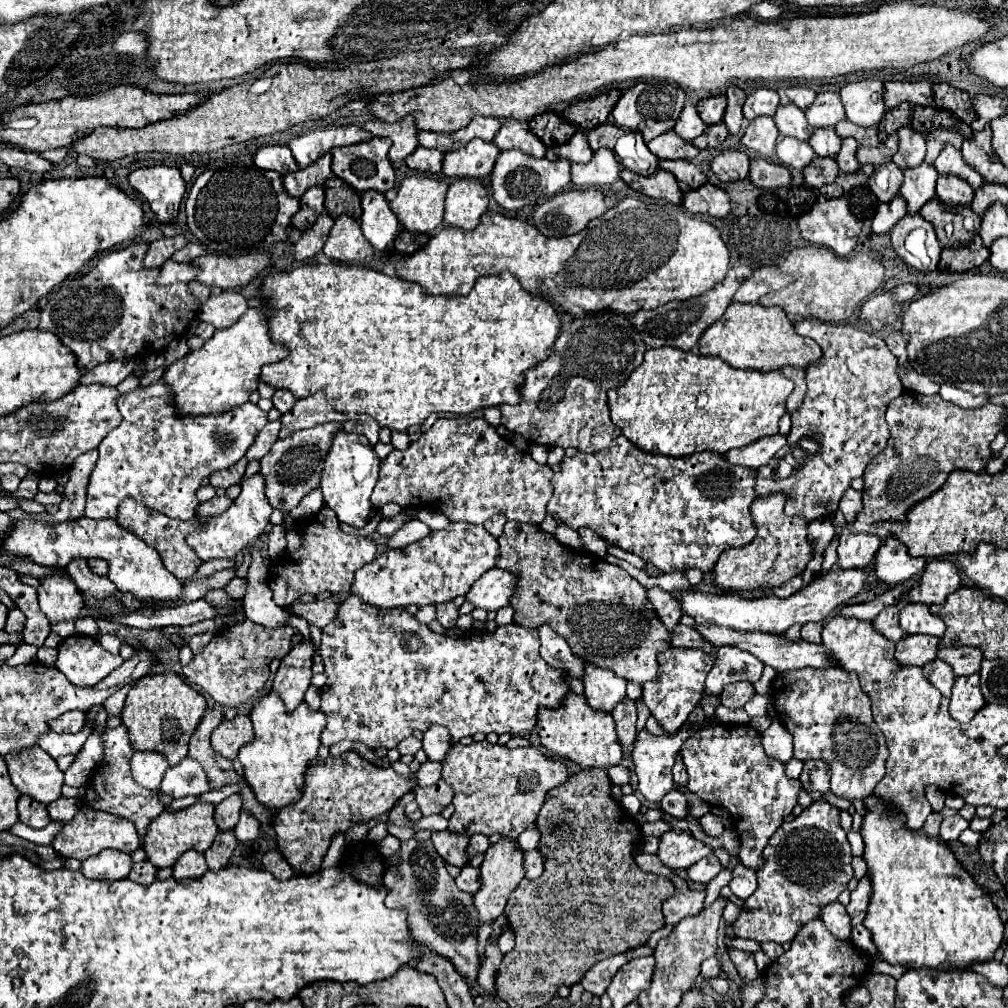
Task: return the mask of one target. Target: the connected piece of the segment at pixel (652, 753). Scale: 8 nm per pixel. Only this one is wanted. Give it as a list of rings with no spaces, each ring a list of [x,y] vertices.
[[[701,723],[699,725],[683,725],[677,735],[673,737],[655,737],[655,735],[649,735],[647,731],[641,731],[637,735],[637,741],[633,745],[633,765],[635,765],[635,775],[639,779],[639,791],[641,795],[651,801],[651,803],[661,803],[661,799],[673,789],[673,775],[671,775],[671,769],[673,769],[673,763],[675,763],[675,753],[681,749],[683,741],[687,737],[691,737],[693,733],[697,733],[697,729],[703,727]]]

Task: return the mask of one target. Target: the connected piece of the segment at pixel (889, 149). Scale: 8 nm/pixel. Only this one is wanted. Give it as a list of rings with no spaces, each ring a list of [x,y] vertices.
[[[889,135],[889,139],[885,143],[881,143],[879,147],[859,147],[857,149],[857,161],[861,165],[883,165],[889,163],[895,155],[899,147],[899,137],[897,135]]]

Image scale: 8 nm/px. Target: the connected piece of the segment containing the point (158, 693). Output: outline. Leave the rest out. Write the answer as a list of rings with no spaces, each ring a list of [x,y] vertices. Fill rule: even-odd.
[[[159,671],[159,673],[149,673],[149,675],[141,677],[133,685],[133,689],[127,695],[121,719],[123,719],[125,727],[129,729],[129,739],[131,739],[131,745],[133,745],[135,751],[155,751],[155,753],[161,753],[167,759],[169,767],[175,767],[179,761],[183,761],[187,757],[189,737],[193,735],[195,727],[201,723],[205,709],[207,709],[207,701],[205,701],[205,697],[199,691],[189,687],[173,671]]]

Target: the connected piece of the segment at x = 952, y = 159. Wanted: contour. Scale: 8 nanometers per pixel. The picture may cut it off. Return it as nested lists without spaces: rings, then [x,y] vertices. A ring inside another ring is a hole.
[[[945,147],[941,151],[941,155],[935,159],[935,169],[939,175],[959,175],[973,189],[979,189],[983,185],[983,177],[971,167],[967,167],[967,163],[963,161],[961,153],[955,147]]]

